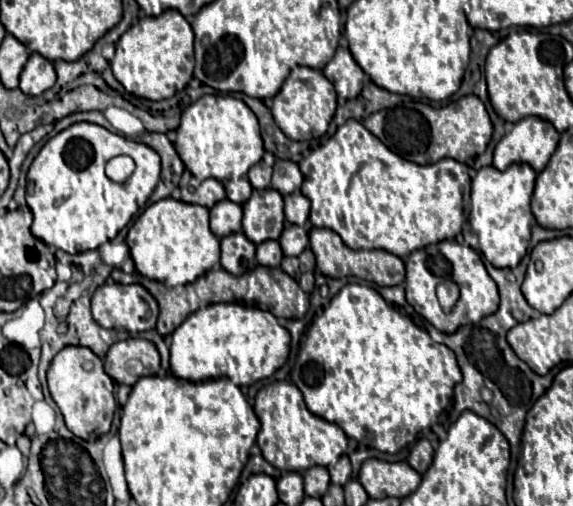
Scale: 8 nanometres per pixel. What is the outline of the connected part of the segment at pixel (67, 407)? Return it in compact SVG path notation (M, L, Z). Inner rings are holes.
M66 346L64 350L60 350L50 364L48 388L66 420L68 430L74 432L78 438L96 440L98 434L104 436L110 430L112 414L116 408L114 394L112 394L114 382L104 372L102 360L92 350L78 348L78 346ZM84 364L92 364L92 368L86 370Z

